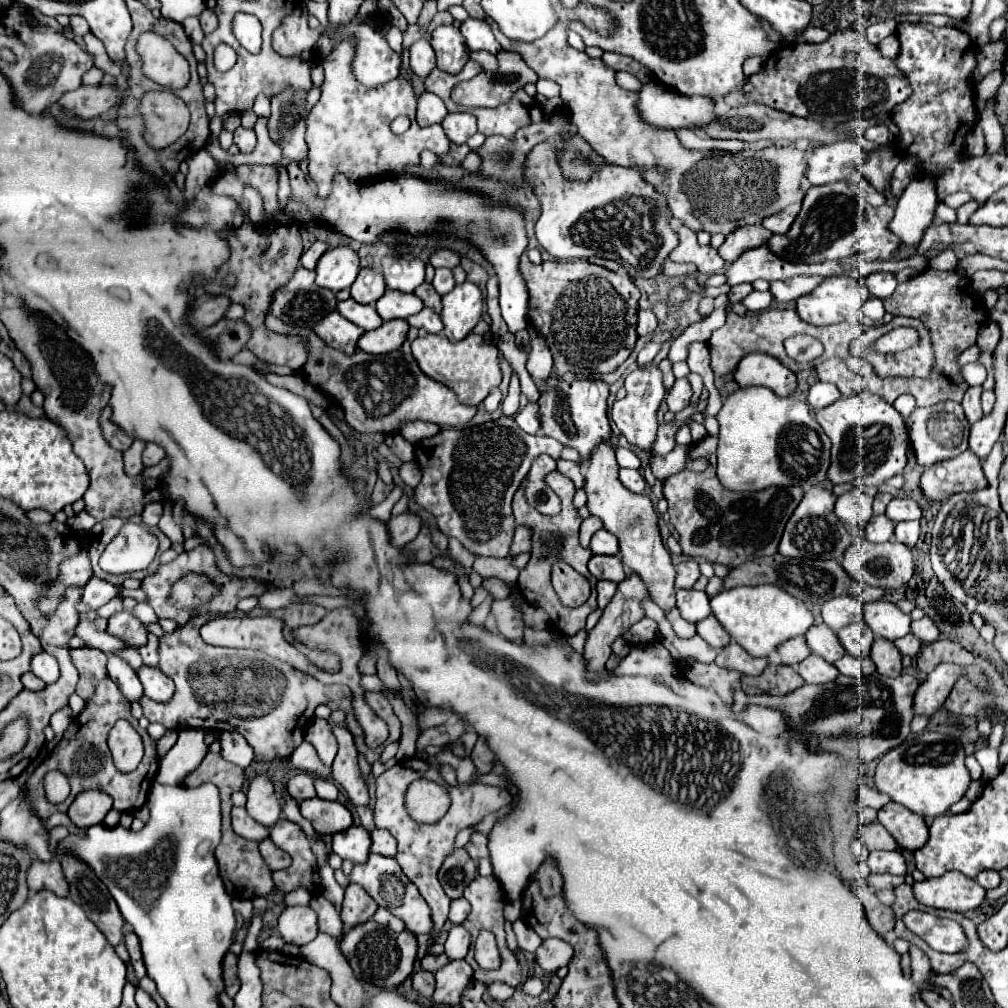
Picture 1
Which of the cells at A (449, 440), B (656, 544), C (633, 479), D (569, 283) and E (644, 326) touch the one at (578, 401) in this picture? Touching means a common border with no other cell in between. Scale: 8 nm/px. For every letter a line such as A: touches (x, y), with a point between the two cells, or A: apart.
A: touches (553, 438)
B: touches (593, 449)
C: apart
D: touches (567, 377)
E: apart

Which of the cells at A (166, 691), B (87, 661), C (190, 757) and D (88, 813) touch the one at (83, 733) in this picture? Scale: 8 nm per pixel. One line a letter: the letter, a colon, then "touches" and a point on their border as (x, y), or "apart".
A: apart
B: touches (95, 689)
C: touches (157, 769)
D: touches (92, 789)

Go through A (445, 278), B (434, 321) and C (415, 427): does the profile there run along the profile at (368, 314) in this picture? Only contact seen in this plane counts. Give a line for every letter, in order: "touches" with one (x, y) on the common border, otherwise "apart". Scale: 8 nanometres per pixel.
A: apart
B: apart
C: apart

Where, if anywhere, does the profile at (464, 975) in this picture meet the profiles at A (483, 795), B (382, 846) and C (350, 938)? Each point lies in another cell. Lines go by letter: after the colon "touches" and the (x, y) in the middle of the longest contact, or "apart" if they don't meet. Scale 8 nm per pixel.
A: apart
B: apart
C: apart

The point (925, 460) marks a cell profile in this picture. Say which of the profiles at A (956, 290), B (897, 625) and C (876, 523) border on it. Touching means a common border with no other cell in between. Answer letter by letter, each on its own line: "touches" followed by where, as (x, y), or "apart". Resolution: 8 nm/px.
A: touches (939, 402)
B: apart
C: apart

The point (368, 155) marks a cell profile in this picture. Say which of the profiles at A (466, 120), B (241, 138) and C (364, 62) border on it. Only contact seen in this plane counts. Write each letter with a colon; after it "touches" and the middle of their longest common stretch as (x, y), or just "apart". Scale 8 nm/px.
A: touches (445, 133)
B: apart
C: touches (362, 82)

